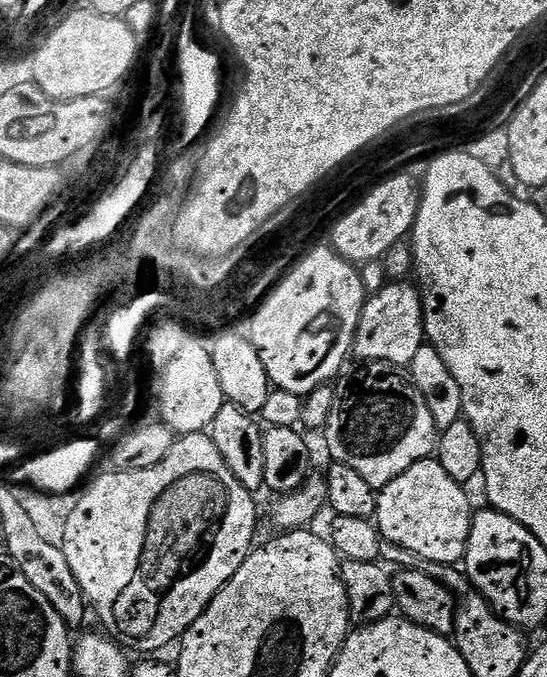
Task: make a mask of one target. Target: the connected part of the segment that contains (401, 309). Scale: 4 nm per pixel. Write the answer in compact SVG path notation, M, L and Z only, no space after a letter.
M388 282L380 292L373 292L365 299L356 340L352 344L352 352L360 362L408 366L425 342L424 307L420 301L419 287L415 283Z

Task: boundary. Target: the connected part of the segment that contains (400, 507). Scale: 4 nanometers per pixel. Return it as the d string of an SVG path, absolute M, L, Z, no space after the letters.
M439 459L419 460L410 470L398 474L394 482L379 489L374 523L389 544L402 546L423 560L459 565L466 554L474 515L474 507L464 491L465 485L450 478Z

